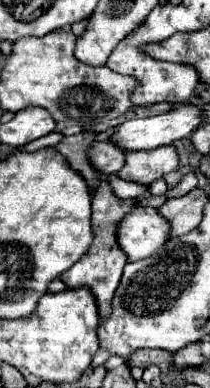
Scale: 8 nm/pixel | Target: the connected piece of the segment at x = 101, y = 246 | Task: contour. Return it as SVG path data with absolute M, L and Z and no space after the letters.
M102 182L94 196L92 196L92 228L94 228L94 242L88 248L88 252L84 254L82 260L78 260L70 270L60 274L60 280L66 284L66 288L80 288L80 286L90 286L90 292L96 298L98 304L98 314L100 314L100 322L104 322L110 316L110 302L114 296L114 290L118 288L122 270L128 262L126 254L122 254L122 250L118 250L118 242L114 238L116 234L116 226L118 222L124 218L124 214L128 214L128 210L132 210L136 206L134 200L118 200L112 194L112 188L108 186L108 182Z

